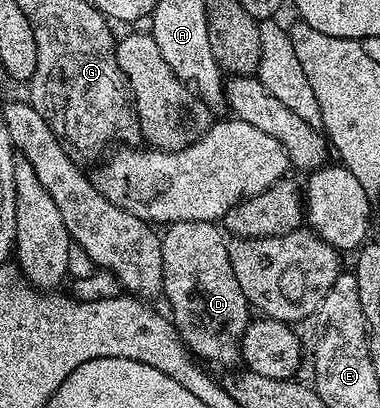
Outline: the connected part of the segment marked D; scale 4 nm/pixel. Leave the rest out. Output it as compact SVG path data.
M212 220L176 222L161 237L162 292L174 311L172 323L179 336L199 361L226 369L237 365L252 309L244 298L244 290L240 290L240 282L236 282L236 274L232 274L230 249L223 229Z

